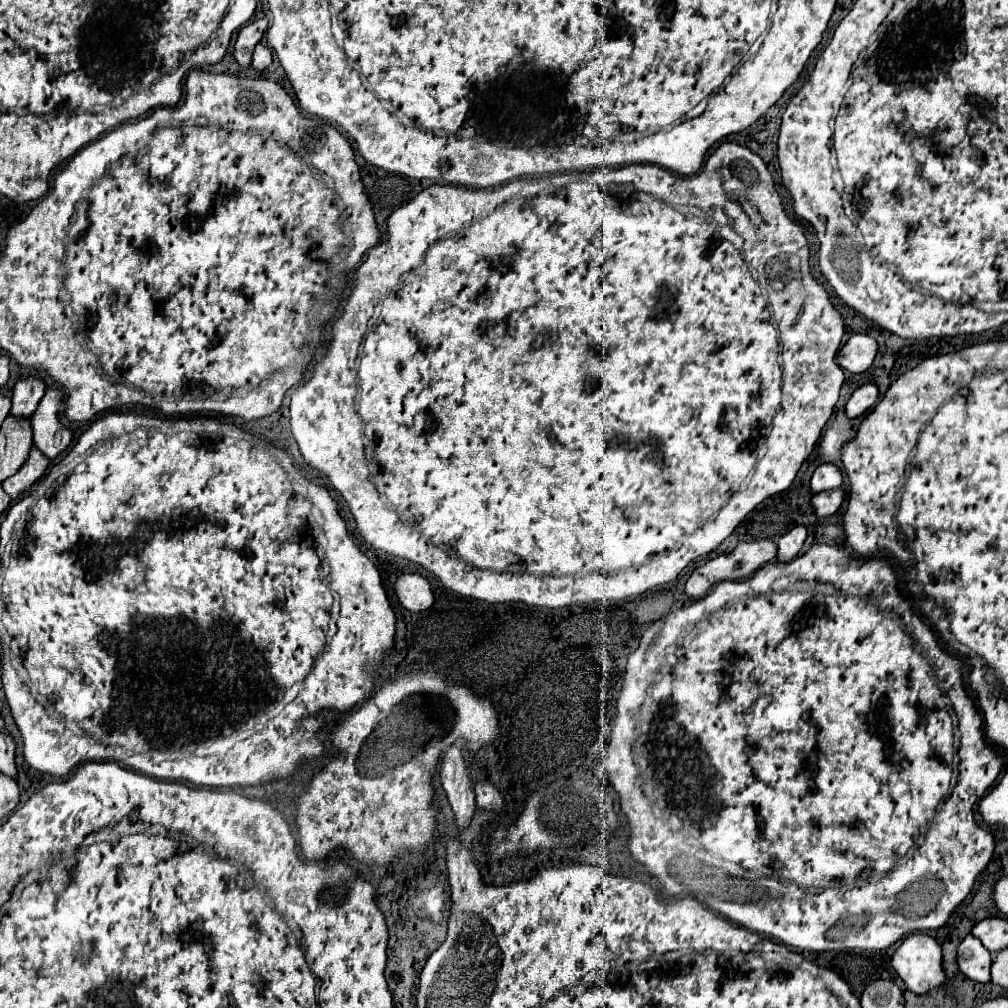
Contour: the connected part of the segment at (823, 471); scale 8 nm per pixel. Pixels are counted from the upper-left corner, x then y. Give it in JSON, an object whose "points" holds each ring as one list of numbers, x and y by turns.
{"points":[[821,464,811,476,811,492,817,494,817,492,839,488,841,482,843,482,843,476,833,464]]}

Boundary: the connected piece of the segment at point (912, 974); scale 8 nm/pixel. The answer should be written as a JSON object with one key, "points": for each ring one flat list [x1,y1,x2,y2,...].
{"points":[[909,934,901,940,891,956,891,966,915,994,925,994,945,980,941,948,929,934]]}

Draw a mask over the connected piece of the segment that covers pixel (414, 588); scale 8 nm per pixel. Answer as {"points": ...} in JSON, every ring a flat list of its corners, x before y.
{"points":[[403,574,395,582,395,592,399,602,409,612,423,612,429,610,435,602,431,584,421,574]]}

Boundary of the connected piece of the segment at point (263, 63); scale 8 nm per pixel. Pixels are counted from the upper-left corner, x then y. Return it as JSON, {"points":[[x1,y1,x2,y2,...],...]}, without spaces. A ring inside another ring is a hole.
{"points":[[257,44,255,52,253,52,253,64,251,66,255,70,265,70,271,64,271,60,273,60,273,50,265,44]]}

